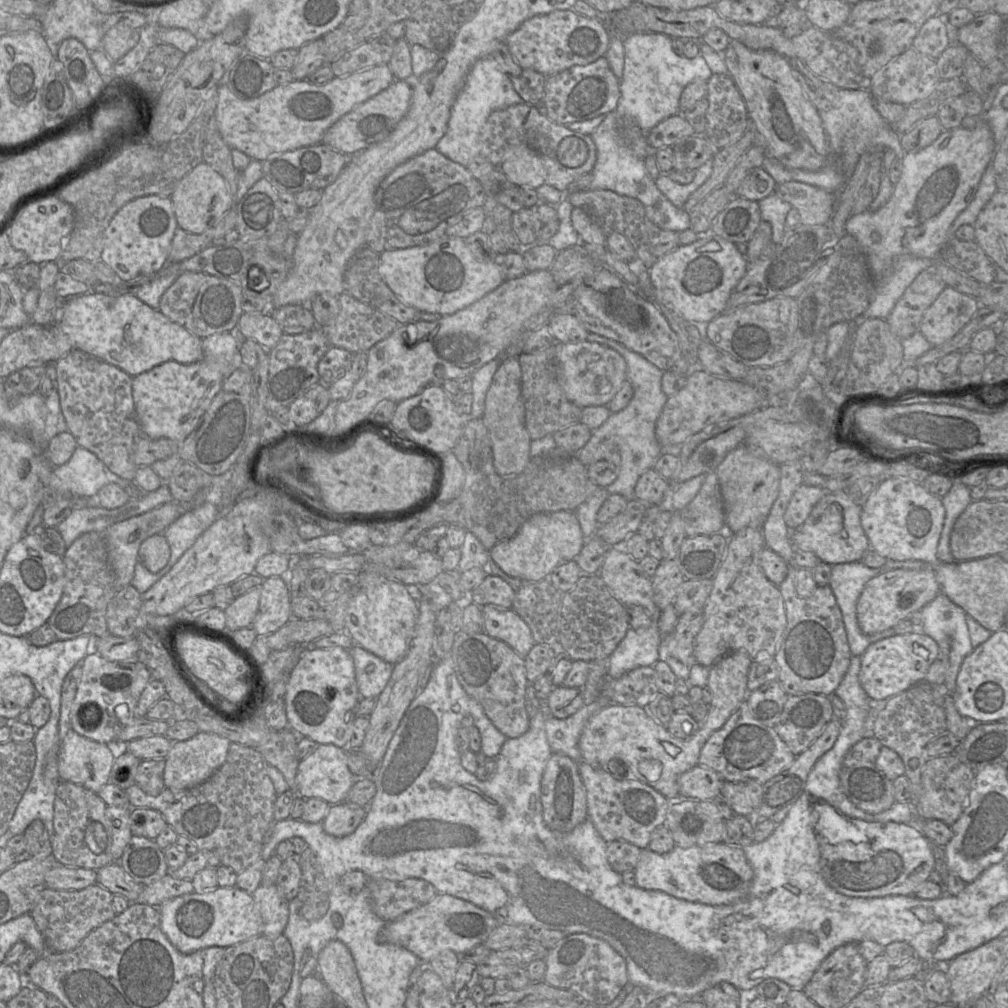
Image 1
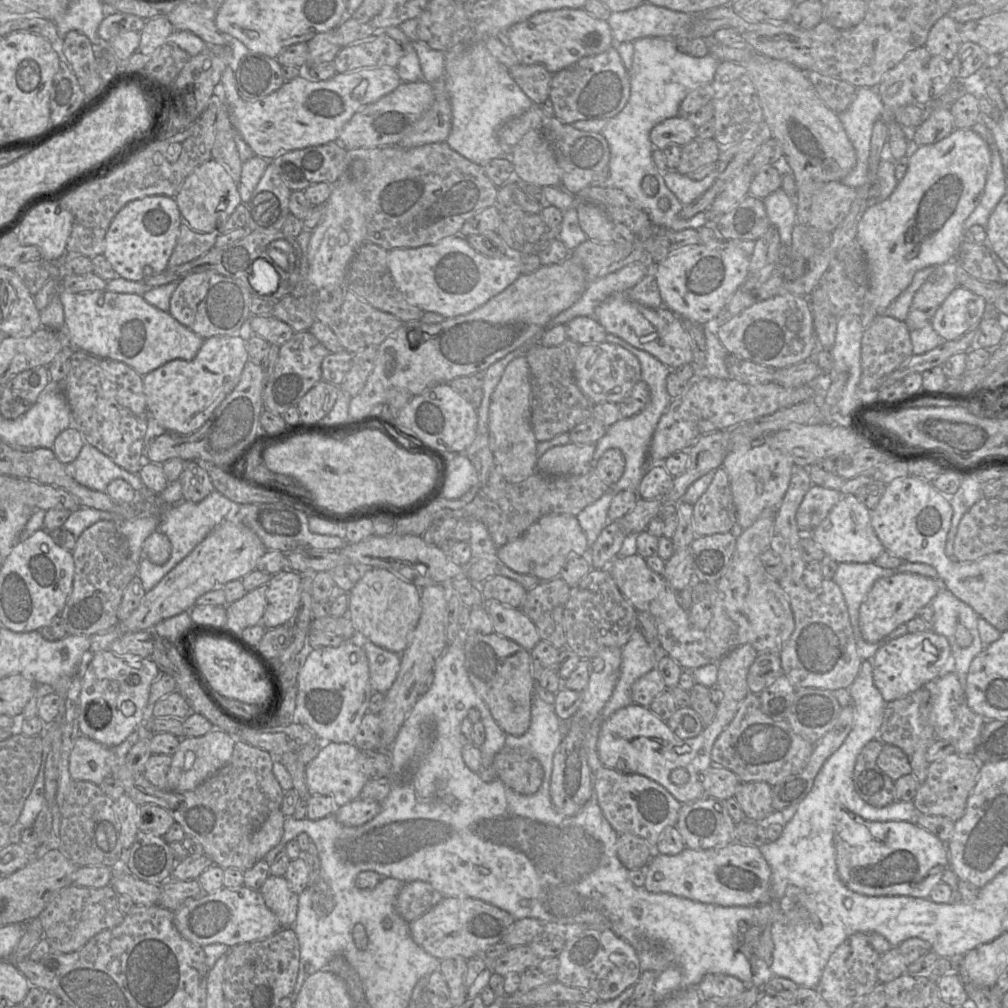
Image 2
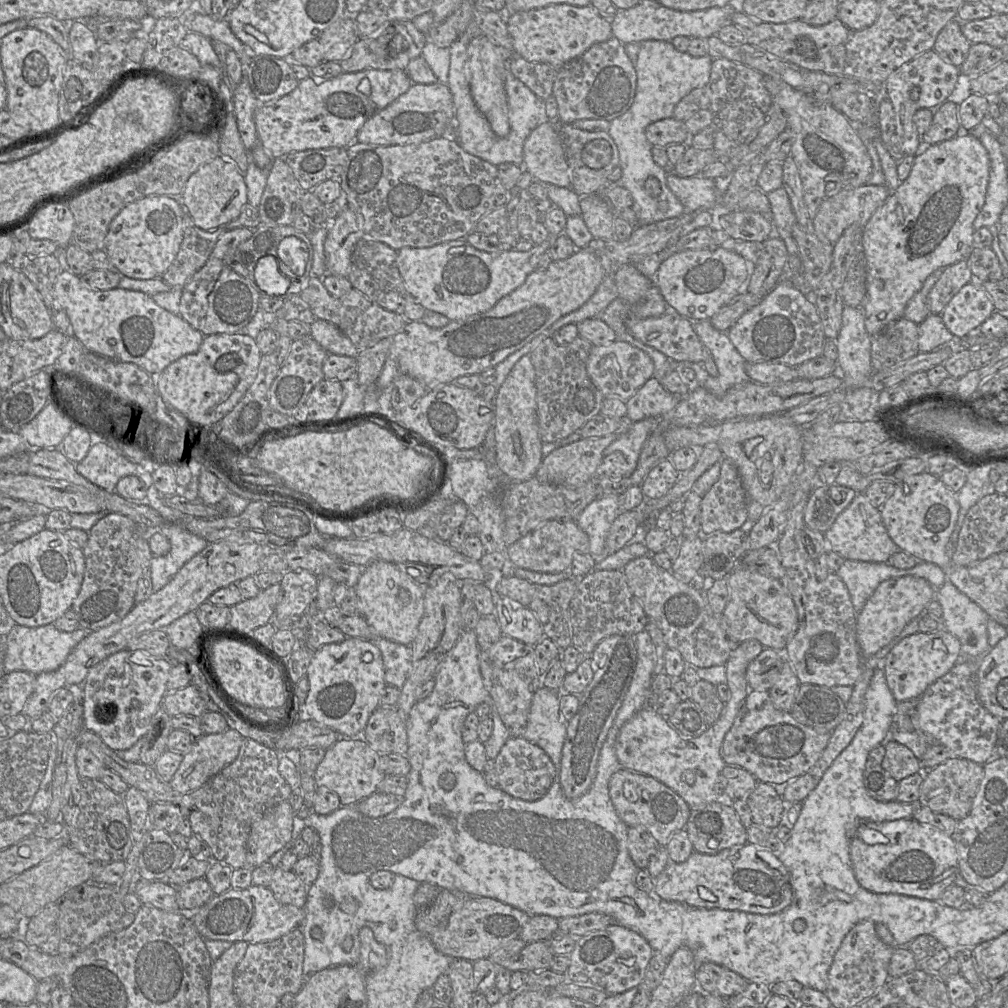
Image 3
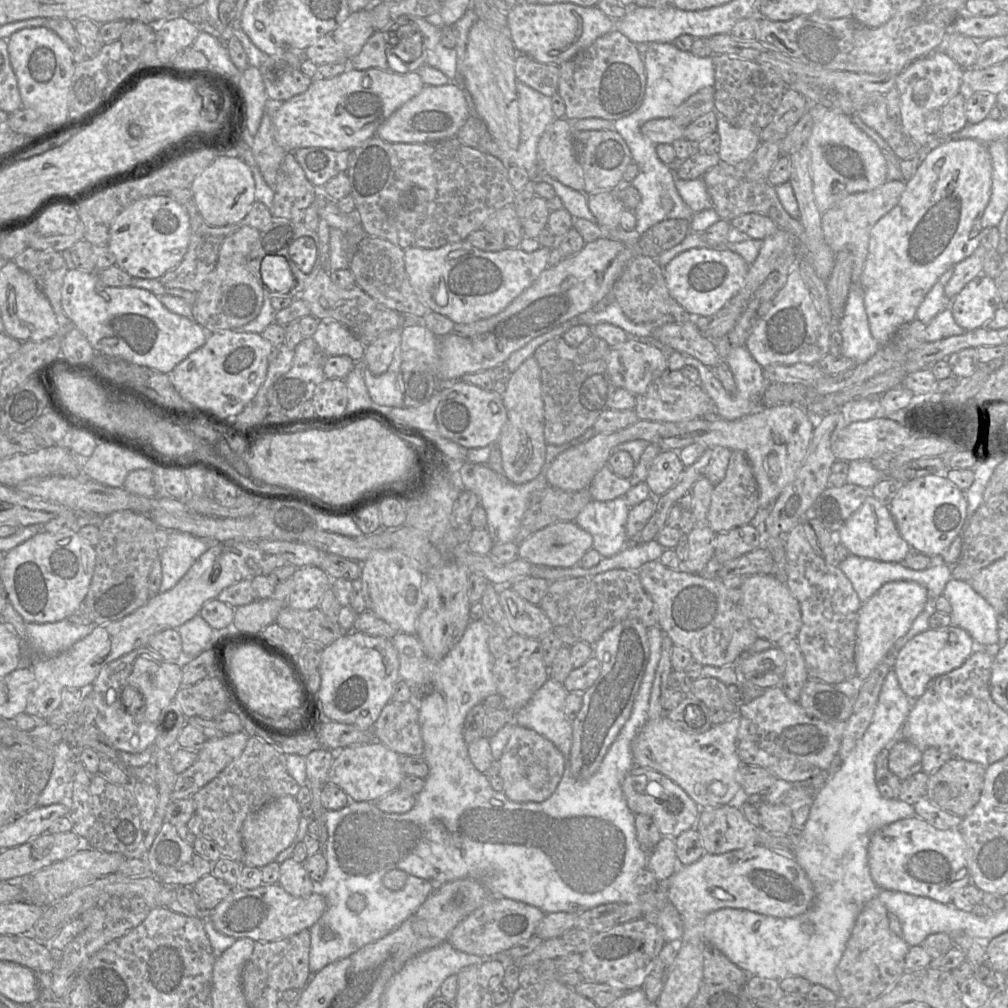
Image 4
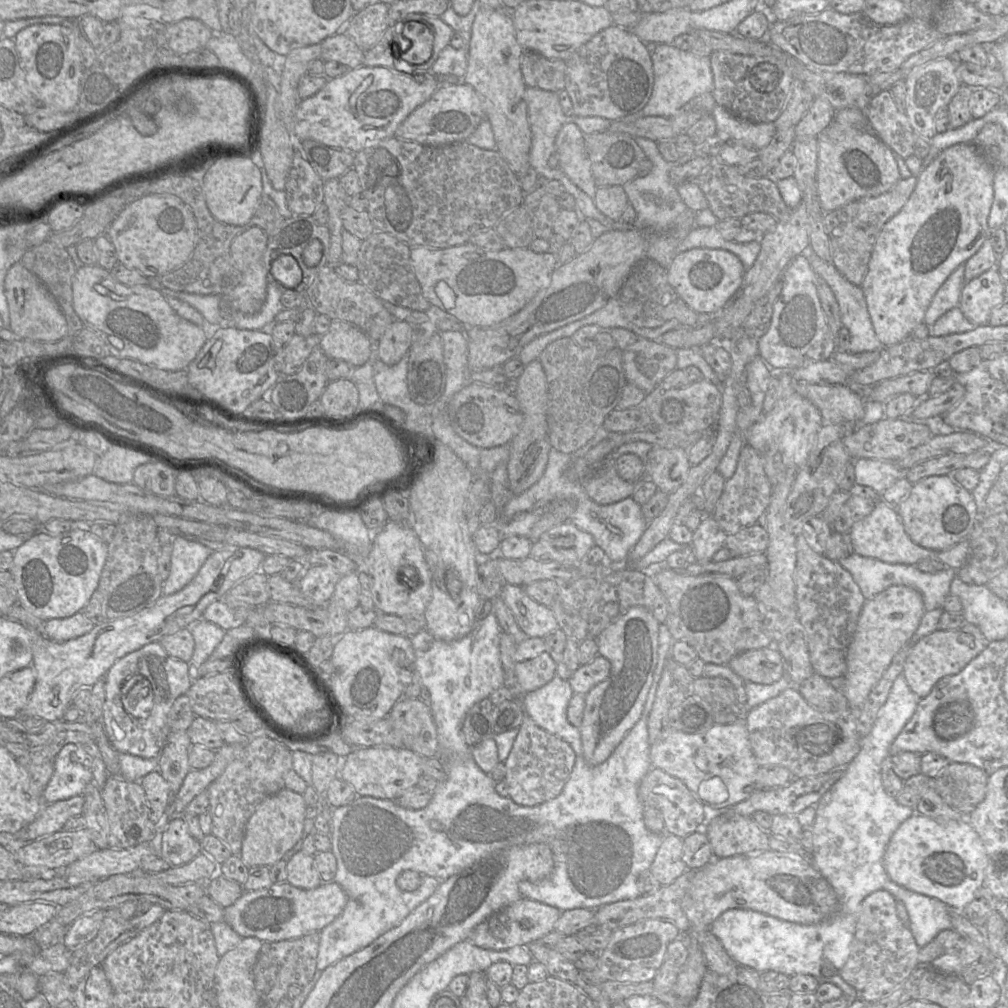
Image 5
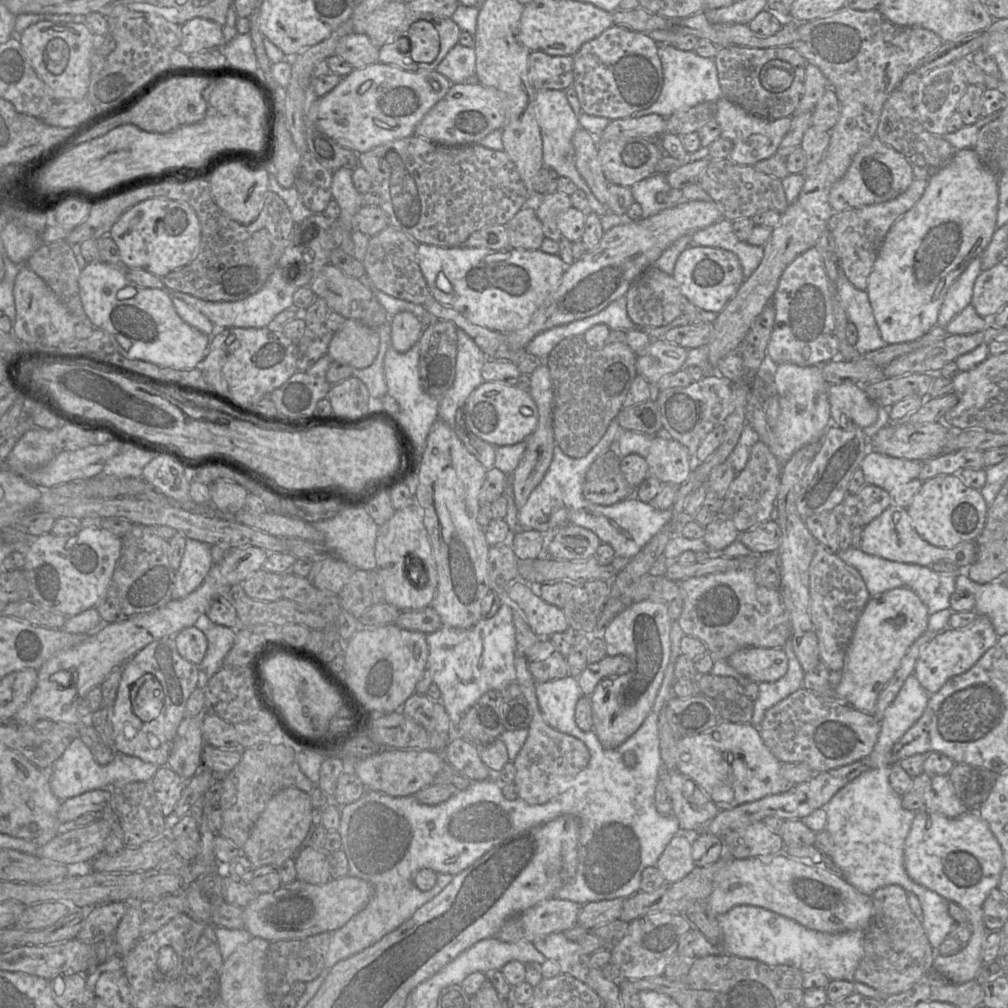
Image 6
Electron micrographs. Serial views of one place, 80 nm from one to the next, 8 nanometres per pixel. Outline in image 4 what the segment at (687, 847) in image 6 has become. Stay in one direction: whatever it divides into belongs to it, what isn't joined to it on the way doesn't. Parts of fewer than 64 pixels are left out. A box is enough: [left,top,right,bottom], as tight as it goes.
[646,837,679,883]

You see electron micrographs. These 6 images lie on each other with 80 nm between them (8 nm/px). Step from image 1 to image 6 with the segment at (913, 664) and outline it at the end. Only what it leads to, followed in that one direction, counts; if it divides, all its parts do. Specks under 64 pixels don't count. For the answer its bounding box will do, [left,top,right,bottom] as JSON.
[913,615,998,695]

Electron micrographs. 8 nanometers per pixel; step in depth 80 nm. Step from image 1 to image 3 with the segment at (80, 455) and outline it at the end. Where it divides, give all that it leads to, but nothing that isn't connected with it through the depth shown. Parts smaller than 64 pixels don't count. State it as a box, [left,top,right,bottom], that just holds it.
[75,441,153,492]

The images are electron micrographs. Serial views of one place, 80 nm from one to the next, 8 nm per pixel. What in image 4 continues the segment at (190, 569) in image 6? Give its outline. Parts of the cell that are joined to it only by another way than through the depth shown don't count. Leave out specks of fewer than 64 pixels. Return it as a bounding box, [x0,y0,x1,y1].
[158,531,208,593]

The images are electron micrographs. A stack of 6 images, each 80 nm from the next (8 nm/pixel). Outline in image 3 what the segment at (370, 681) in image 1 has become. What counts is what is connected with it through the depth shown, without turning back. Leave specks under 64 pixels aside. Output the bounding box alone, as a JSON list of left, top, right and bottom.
[368,638,411,688]

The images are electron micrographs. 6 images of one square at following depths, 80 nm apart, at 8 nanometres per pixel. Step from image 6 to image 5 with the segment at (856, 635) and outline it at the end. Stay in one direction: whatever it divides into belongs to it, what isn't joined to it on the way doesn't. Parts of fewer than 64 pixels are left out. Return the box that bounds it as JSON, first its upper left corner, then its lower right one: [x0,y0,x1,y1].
[842,585,925,708]

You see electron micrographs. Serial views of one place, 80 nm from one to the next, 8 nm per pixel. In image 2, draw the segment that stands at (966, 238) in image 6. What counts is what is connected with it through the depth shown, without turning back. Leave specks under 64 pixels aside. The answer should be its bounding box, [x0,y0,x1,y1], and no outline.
[856,128,991,330]

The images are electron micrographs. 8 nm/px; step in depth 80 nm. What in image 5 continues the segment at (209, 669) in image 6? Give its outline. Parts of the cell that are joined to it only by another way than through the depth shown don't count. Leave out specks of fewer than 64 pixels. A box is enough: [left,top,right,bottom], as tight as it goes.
[187,620,226,678]

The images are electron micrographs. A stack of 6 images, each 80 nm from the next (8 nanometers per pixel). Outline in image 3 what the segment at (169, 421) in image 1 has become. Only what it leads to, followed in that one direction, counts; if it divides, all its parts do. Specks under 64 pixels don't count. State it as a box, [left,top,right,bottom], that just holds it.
[155,333,262,434]

